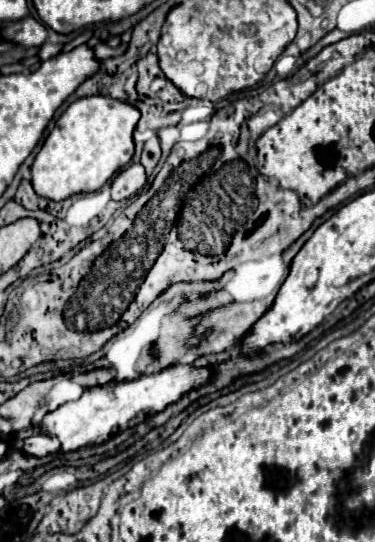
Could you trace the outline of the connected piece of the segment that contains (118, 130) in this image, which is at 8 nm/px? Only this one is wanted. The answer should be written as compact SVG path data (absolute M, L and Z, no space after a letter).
M86 96L72 102L58 118L56 128L48 134L44 146L32 164L32 186L40 196L64 200L72 194L94 192L102 188L112 174L130 162L134 156L132 132L140 120L136 106L110 98Z

